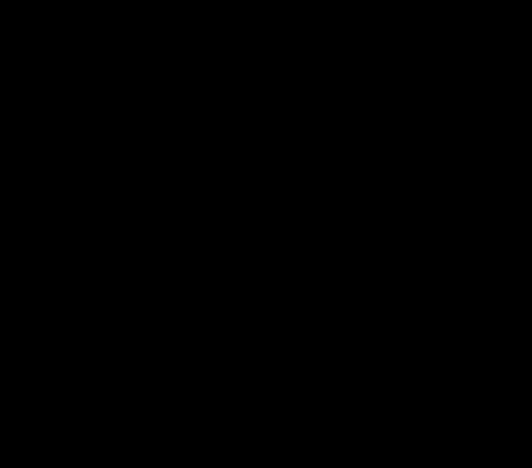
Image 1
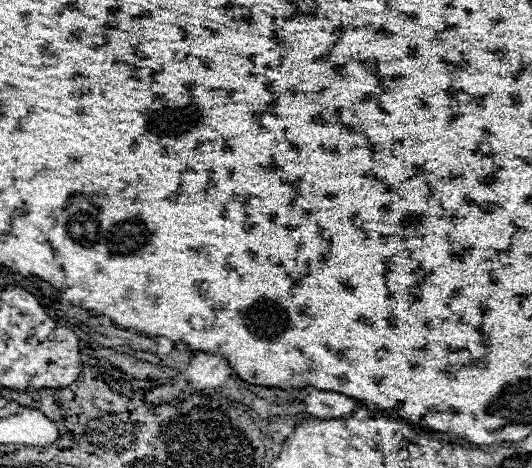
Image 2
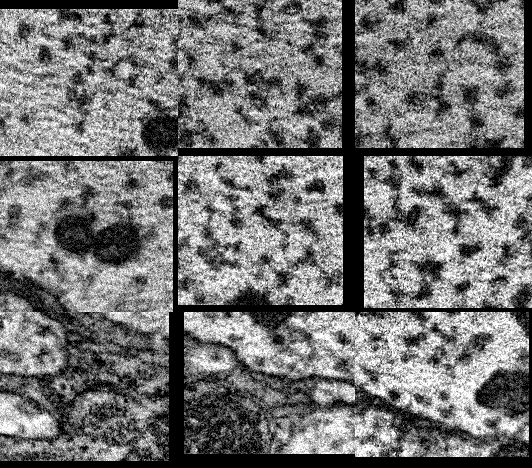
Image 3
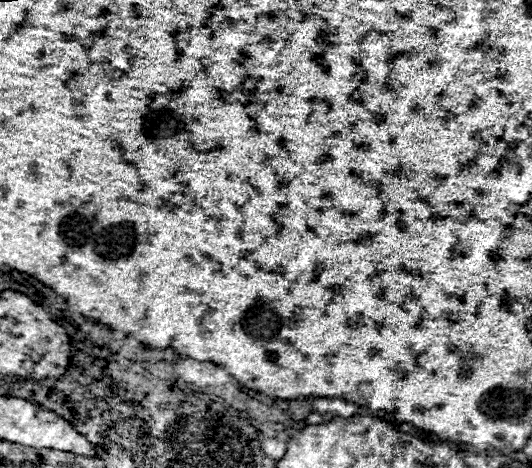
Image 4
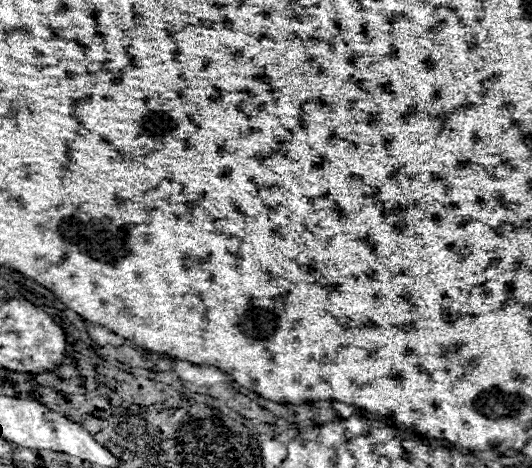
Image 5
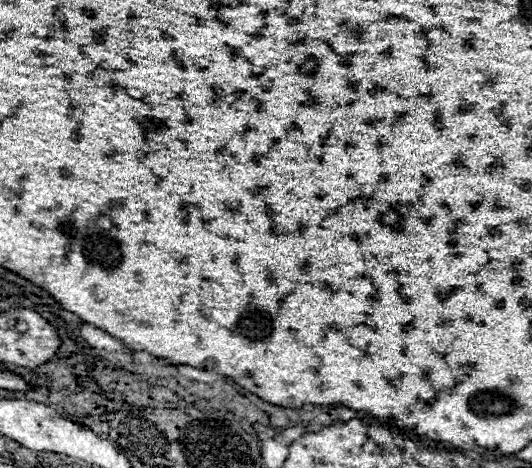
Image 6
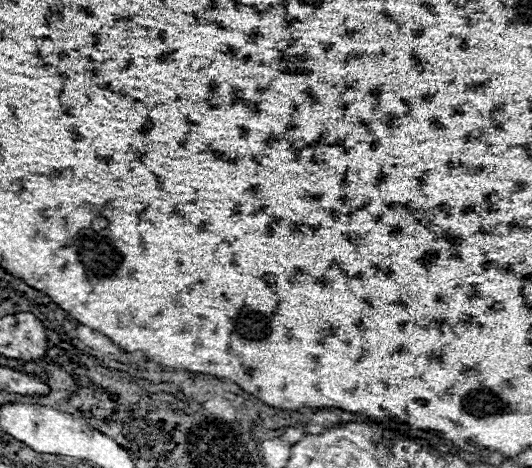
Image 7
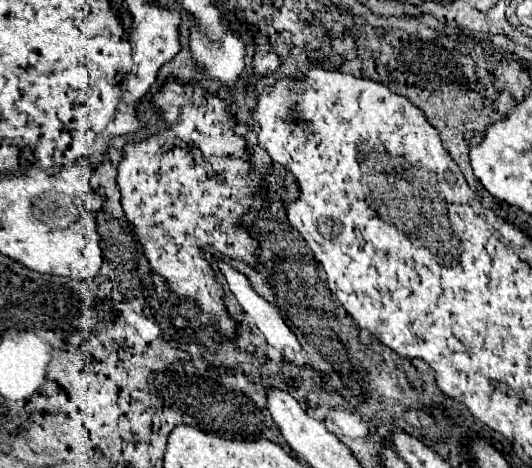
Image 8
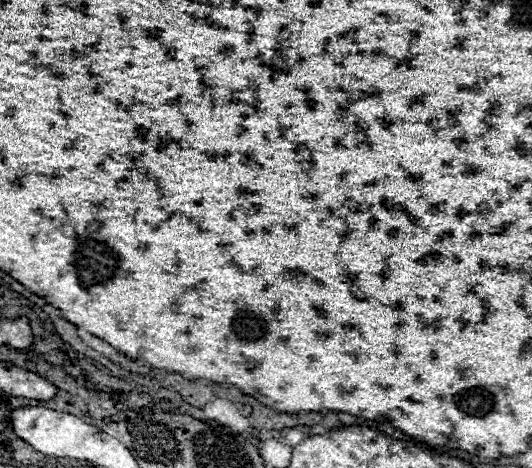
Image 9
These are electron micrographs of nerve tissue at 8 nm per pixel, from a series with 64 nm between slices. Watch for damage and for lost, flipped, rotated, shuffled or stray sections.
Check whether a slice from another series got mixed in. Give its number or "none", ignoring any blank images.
8

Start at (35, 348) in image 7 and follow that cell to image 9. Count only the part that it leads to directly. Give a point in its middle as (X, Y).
(16, 333)

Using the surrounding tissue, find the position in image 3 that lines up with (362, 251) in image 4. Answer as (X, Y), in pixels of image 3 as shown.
(371, 246)

